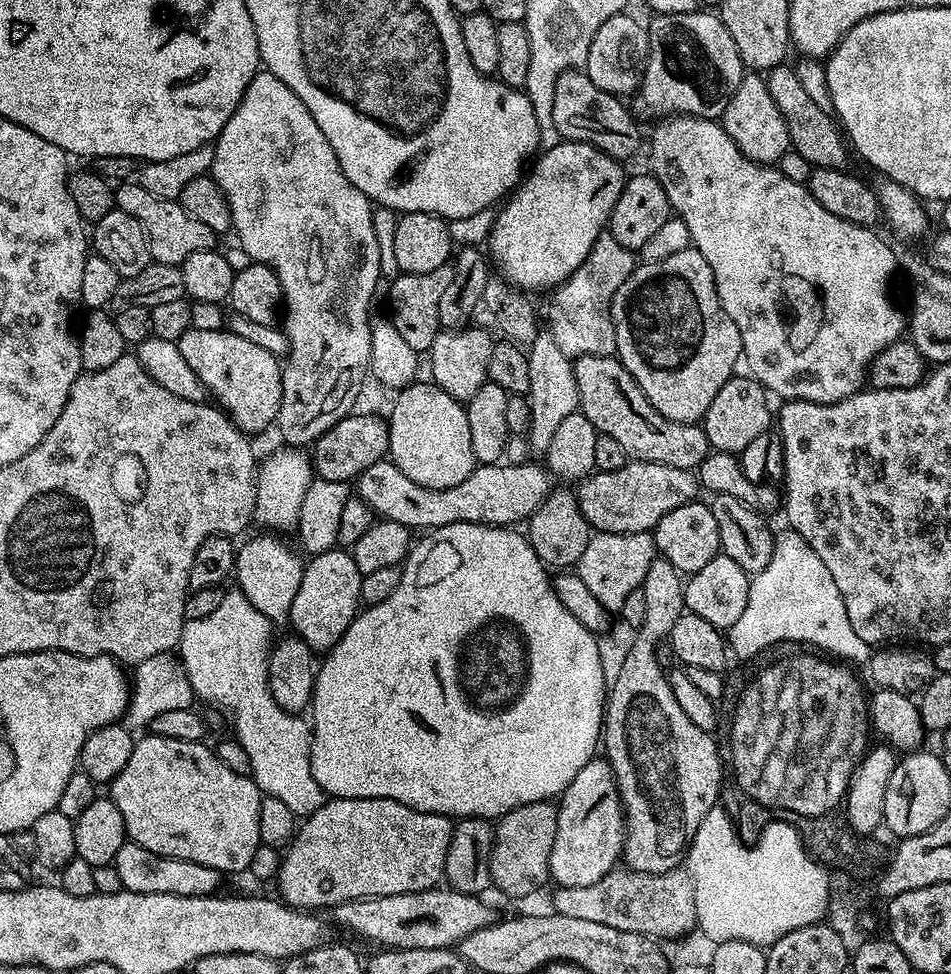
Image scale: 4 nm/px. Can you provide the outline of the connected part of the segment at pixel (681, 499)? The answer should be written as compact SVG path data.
M645 460L630 462L622 466L622 470L593 471L591 476L579 481L577 488L580 489L574 496L575 503L580 505L586 522L596 532L646 532L655 529L656 523L666 514L670 514L670 510L678 510L678 506L686 506L691 500L697 499L702 492L695 471Z

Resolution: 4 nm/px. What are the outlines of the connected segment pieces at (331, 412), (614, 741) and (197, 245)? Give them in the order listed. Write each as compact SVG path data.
M261 70L254 74L250 86L246 86L246 94L242 94L242 102L238 102L238 110L230 114L230 122L222 126L214 141L214 158L212 159L212 179L218 182L222 194L232 211L231 231L236 232L239 246L250 256L253 262L270 266L274 274L278 274L278 282L282 286L282 329L288 336L288 353L286 363L282 368L282 398L280 399L280 409L276 415L275 427L280 428L280 436L285 445L303 449L305 446L315 444L316 440L326 430L330 430L334 424L351 413L354 406L354 398L358 395L359 388L366 381L372 362L372 320L368 311L372 308L372 295L376 292L376 283L382 280L379 266L379 248L377 235L374 232L374 218L372 217L374 204L369 200L350 178L342 170L338 162L338 154L334 154L334 146L326 142L326 134L322 134L322 129L318 127L318 122L314 122L314 114L306 110L302 98L282 82L272 72Z
M657 558L650 562L650 570L646 572L646 578L643 582L644 593L646 594L646 618L642 618L642 626L635 629L632 645L628 648L628 653L624 656L624 661L620 664L620 669L616 672L616 681L611 681L610 687L606 692L606 707L604 710L604 722L602 725L602 752L606 757L608 765L612 767L612 773L616 775L616 788L620 792L620 804L624 807L624 849L622 851L622 860L633 872L649 872L650 874L662 874L670 871L671 868L681 867L685 859L688 846L692 842L692 835L702 826L702 818L710 814L710 810L717 807L720 796L720 752L716 749L713 733L698 730L690 718L682 711L682 706L678 706L678 698L674 698L674 690L670 690L668 685L668 672L664 671L662 666L658 666L658 658L655 657L655 651L660 640L665 639L678 622L678 618L686 611L684 606L684 585L681 573L677 572L670 562L663 558Z
M138 182L121 183L115 193L116 207L142 222L148 249L155 263L179 266L186 258L190 258L190 254L217 247L218 233L210 230L210 226L205 226L203 222L198 222L198 218L190 218L190 214L186 214L179 202L154 198L154 194L150 194L150 190L146 190Z

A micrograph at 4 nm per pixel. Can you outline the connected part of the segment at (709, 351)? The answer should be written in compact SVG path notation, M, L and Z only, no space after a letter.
M687 248L662 262L641 263L618 286L612 299L612 321L616 335L616 356L624 369L631 374L634 382L650 398L654 410L674 422L695 424L703 421L710 402L718 395L718 390L737 371L736 363L741 363L744 347L734 326L734 318L722 310L718 290L714 286L714 274L695 248Z

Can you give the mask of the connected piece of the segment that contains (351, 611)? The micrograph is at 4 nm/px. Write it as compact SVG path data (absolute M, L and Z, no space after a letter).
M335 546L328 552L313 555L305 563L301 586L294 595L287 619L292 622L291 631L305 640L313 653L323 654L332 649L356 619L361 607L360 578L351 551L343 547Z

